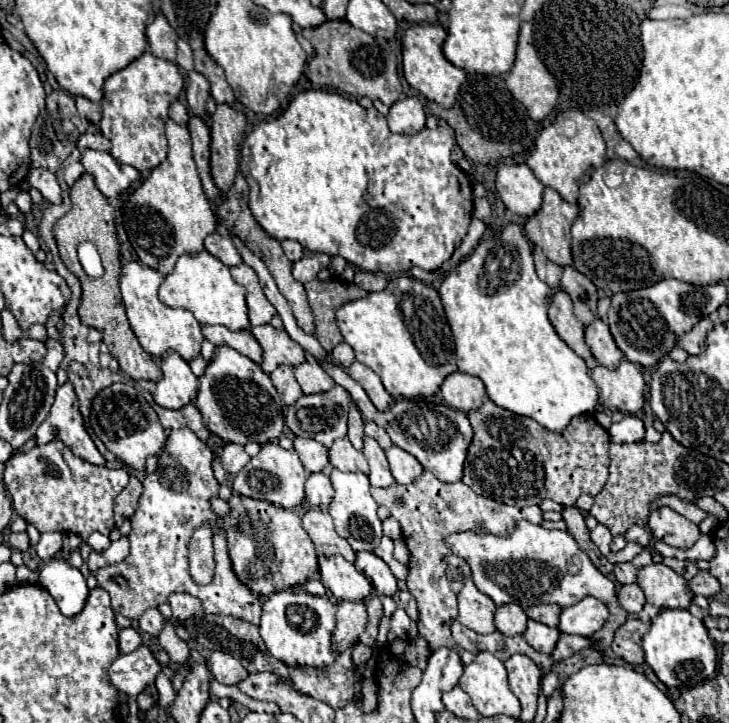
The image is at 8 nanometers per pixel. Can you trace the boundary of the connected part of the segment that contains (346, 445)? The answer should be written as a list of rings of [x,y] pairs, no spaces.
[[[347,439],[333,441],[333,445],[329,447],[329,463],[335,469],[339,469],[339,471],[361,471],[361,473],[369,473],[367,459]]]

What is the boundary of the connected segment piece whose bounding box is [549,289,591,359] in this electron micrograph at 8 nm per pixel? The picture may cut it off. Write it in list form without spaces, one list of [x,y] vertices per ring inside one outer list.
[[[563,289],[555,291],[551,303],[549,303],[549,321],[555,327],[557,335],[583,359],[591,357],[589,347],[583,341],[583,329],[585,325],[573,315],[571,297]]]

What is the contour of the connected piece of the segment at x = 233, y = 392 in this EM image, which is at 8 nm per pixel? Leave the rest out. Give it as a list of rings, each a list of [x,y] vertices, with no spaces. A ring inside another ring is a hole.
[[[227,345],[215,347],[213,359],[209,361],[205,373],[197,379],[193,403],[201,411],[205,427],[229,443],[267,443],[277,439],[285,427],[283,401],[269,375],[263,373],[255,361]]]

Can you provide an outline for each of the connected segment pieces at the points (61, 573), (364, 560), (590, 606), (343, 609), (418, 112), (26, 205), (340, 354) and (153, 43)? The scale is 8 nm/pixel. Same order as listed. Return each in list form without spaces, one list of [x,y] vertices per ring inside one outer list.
[[[63,555],[53,557],[39,569],[41,585],[51,593],[65,617],[75,617],[85,609],[89,589],[79,569],[71,567]]]
[[[357,553],[355,567],[371,581],[377,593],[381,595],[393,595],[397,591],[397,579],[389,571],[389,567],[373,553]]]
[[[585,597],[583,601],[561,609],[557,629],[567,635],[589,637],[591,633],[595,633],[603,627],[607,615],[609,615],[609,611],[599,599]]]
[[[337,601],[335,603],[335,631],[331,633],[331,647],[337,653],[345,653],[351,643],[359,639],[359,635],[367,627],[367,609],[365,603],[349,603],[349,601]]]
[[[403,97],[395,105],[391,105],[391,111],[387,115],[389,129],[399,135],[411,135],[419,133],[419,129],[425,127],[425,111],[417,97]]]
[[[24,180],[18,185],[18,187],[20,189],[20,192],[14,202],[18,206],[20,212],[24,214],[29,213],[32,209],[32,200],[27,191],[29,184],[26,180]]]
[[[339,343],[333,351],[331,351],[331,359],[341,365],[341,367],[349,367],[355,361],[355,351],[347,345],[347,343]]]
[[[157,13],[155,21],[151,25],[147,25],[147,43],[155,57],[171,61],[171,63],[175,61],[177,33],[169,25],[167,17],[163,17],[163,13]]]

